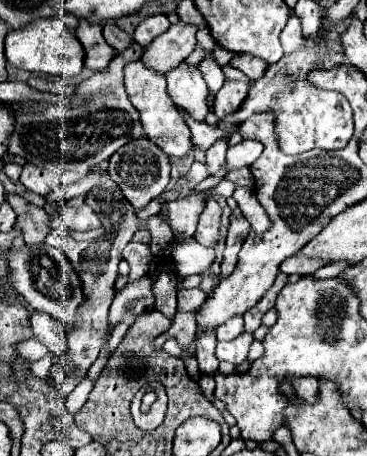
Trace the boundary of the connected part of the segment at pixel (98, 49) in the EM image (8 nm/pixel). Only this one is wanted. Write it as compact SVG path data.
M80 21L78 29L76 29L76 37L80 39L80 43L86 51L84 65L92 71L106 71L110 65L110 59L114 59L116 51L102 37L102 27L98 23Z

